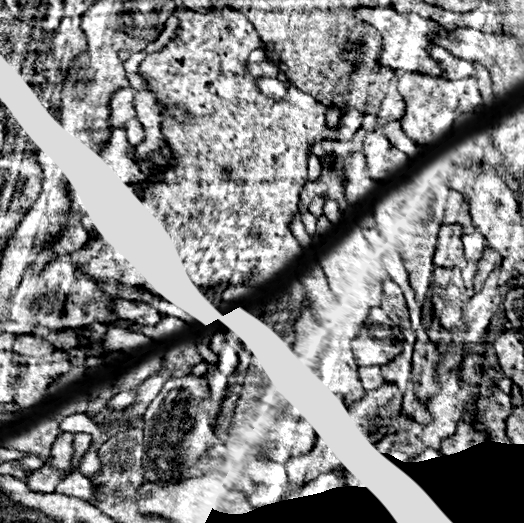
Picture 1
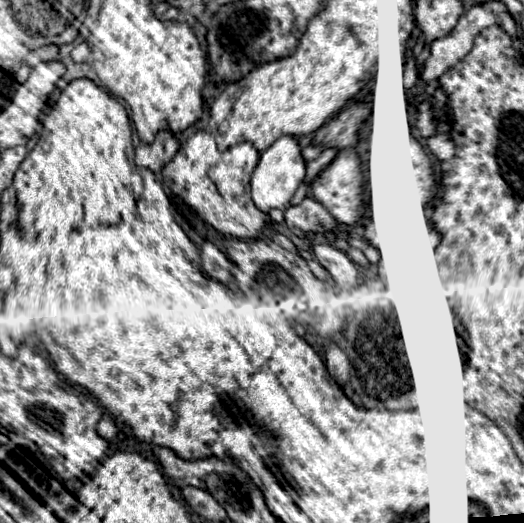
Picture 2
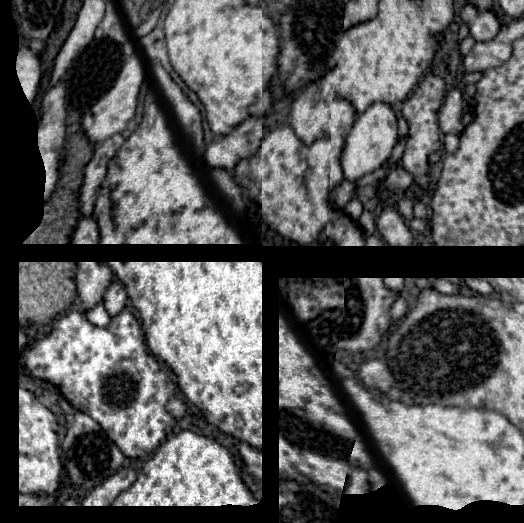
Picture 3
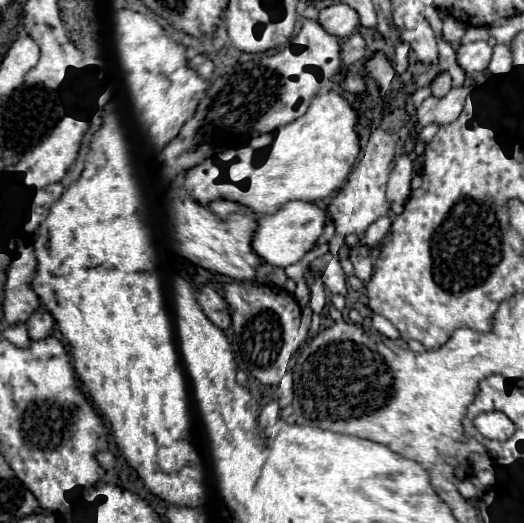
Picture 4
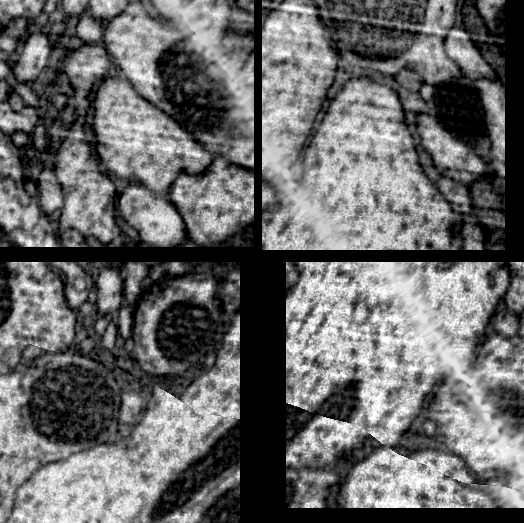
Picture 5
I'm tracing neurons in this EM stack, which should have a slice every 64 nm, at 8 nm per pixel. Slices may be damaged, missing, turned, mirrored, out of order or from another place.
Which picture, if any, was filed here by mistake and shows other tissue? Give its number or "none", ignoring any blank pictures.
1

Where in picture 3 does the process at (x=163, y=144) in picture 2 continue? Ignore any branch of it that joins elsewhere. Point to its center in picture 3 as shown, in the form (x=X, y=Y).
(x=250, y=136)

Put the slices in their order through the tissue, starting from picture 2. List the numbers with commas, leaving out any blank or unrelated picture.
2, 3, 4, 5

